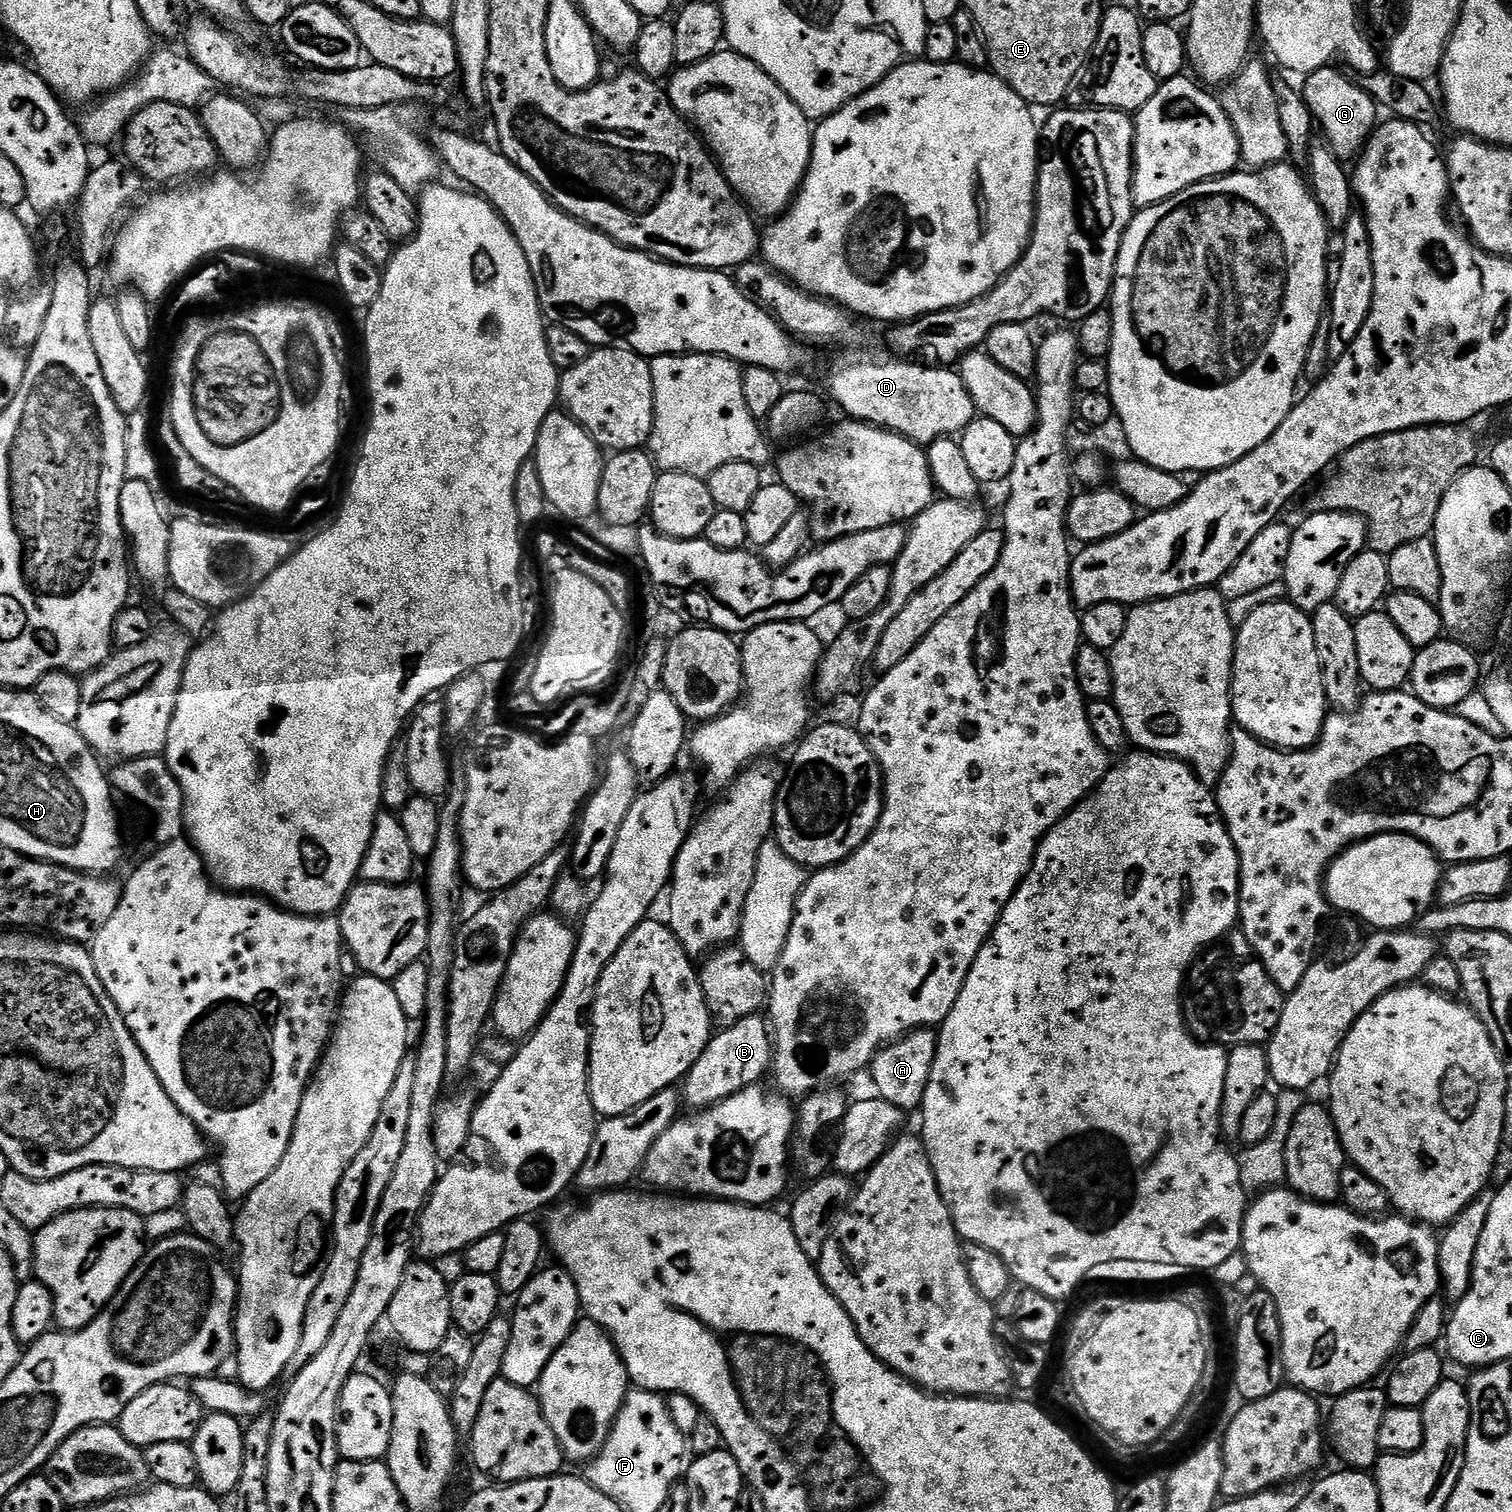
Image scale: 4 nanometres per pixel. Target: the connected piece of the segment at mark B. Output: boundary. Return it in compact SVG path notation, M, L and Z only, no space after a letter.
M763 1015L747 1016L729 1028L720 1028L706 1046L706 1050L694 1062L694 1066L682 1081L682 1100L689 1109L703 1110L722 1102L728 1096L738 1094L743 1088L761 1083L772 1067L772 1033Z

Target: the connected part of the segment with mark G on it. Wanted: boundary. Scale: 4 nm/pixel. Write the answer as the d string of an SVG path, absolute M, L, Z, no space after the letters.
M1336 66L1320 68L1316 72L1307 73L1308 80L1302 87L1302 95L1312 111L1312 118L1318 125L1319 131L1324 131L1327 143L1335 156L1348 162L1359 157L1364 151L1365 144L1372 137L1372 130L1378 123L1376 111L1378 105L1370 94L1363 91L1355 79L1343 76Z

